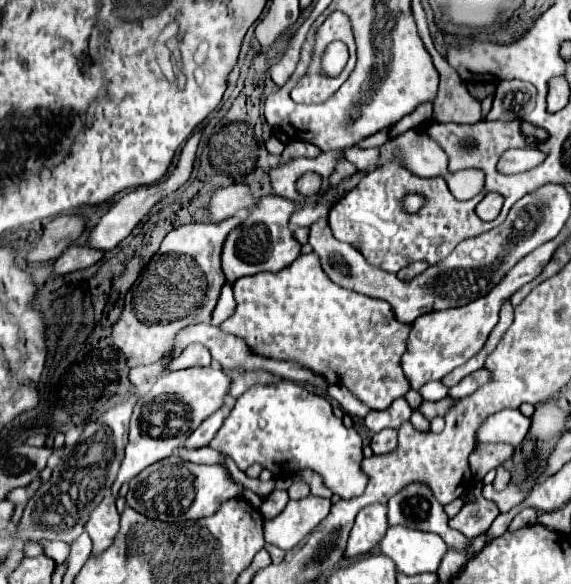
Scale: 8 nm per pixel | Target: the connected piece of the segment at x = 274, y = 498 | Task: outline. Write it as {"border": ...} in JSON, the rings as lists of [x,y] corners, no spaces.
{"border":[[[273,490],[273,492],[265,498],[265,502],[263,502],[263,506],[261,506],[261,516],[263,516],[263,520],[275,518],[275,516],[287,506],[287,502],[289,502],[287,490]]]}

